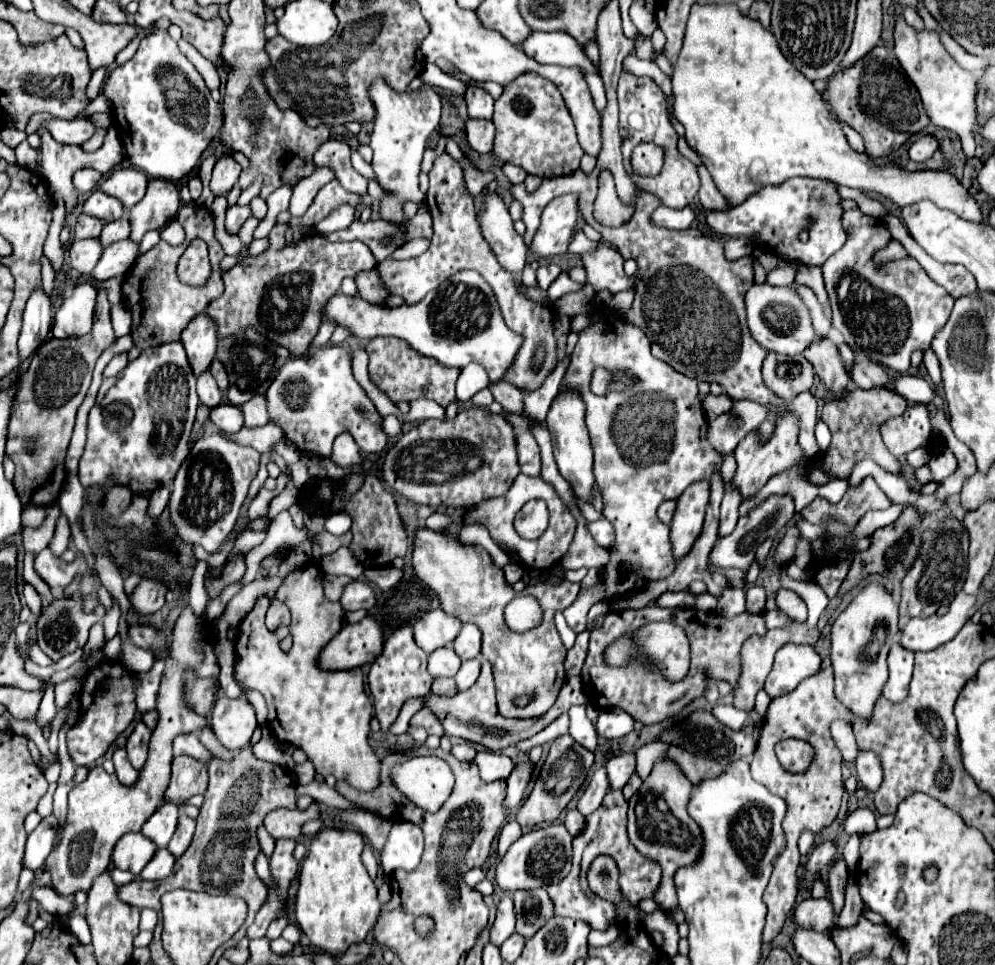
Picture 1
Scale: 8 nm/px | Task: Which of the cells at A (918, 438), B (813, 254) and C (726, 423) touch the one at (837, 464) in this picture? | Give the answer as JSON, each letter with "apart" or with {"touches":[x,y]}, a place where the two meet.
{"A":{"touches":[882,437]},"B":"apart","C":"apart"}

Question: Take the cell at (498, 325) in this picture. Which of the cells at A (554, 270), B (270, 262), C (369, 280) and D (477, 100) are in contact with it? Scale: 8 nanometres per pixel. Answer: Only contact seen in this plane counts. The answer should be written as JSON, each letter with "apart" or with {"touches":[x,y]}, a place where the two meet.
{"A":"apart","B":{"touches":[327,303]},"C":{"touches":[369,300]},"D":"apart"}

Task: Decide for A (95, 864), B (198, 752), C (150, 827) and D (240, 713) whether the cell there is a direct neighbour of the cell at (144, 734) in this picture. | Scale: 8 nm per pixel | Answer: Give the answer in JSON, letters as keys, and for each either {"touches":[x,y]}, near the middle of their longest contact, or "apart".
{"A":{"touches":[148,752]},"B":"apart","C":"apart","D":"apart"}

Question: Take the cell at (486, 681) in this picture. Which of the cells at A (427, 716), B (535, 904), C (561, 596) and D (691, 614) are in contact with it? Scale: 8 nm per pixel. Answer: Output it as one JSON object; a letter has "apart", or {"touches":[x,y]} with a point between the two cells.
{"A":{"touches":[438,718]},"B":"apart","C":{"touches":[496,697]},"D":{"touches":[583,689]}}

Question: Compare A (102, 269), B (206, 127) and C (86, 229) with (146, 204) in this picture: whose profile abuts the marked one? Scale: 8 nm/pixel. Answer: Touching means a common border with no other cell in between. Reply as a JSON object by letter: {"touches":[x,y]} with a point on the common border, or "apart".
{"A":{"touches":[133,240]},"B":{"touches":[165,179]},"C":"apart"}

